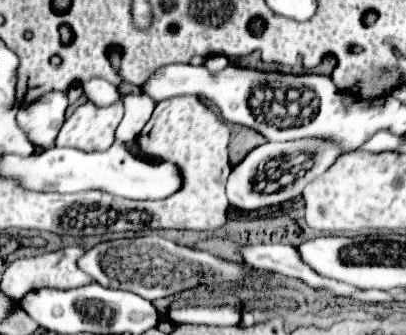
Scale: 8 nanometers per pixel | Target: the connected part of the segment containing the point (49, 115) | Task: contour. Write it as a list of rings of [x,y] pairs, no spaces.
[[[49,92],[37,102],[19,108],[17,124],[27,132],[29,140],[41,148],[53,148],[55,136],[65,120],[67,94]]]

